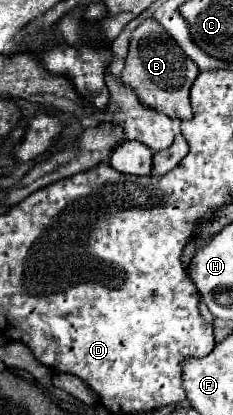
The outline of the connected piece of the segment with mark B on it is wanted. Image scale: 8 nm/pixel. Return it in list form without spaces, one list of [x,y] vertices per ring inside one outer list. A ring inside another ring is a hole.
[[[148,18],[132,34],[124,72],[122,72],[122,82],[136,92],[142,106],[162,112],[170,118],[190,120],[192,108],[188,96],[198,72],[200,72],[198,66],[194,66],[194,62],[190,62],[190,58],[182,54],[180,46],[164,32],[164,28],[152,18]]]

